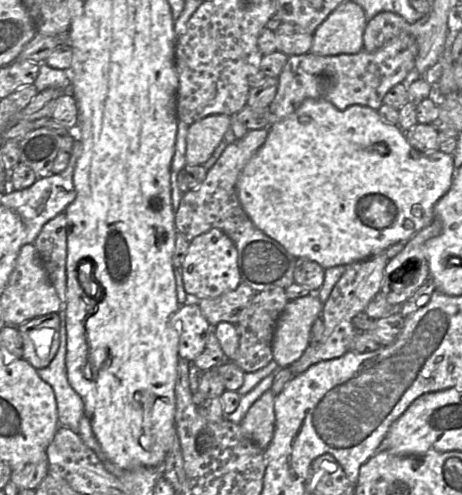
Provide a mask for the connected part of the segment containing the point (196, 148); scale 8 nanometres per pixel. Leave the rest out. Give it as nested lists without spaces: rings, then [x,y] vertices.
[[[214,114],[189,125],[186,136],[186,163],[203,165],[224,140],[226,131],[231,127],[231,118]]]

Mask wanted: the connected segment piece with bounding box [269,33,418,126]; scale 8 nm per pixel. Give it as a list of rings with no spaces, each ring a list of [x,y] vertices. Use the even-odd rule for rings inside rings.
[[[402,33],[375,52],[362,50],[356,54],[319,56],[311,52],[289,56],[278,76],[278,89],[269,105],[270,126],[282,121],[306,100],[325,100],[338,110],[362,105],[377,111],[385,94],[395,85],[414,76],[418,45],[414,36]]]

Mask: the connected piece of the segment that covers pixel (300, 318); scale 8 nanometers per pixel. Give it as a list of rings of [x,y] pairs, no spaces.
[[[316,293],[289,301],[280,314],[272,341],[273,361],[279,368],[287,368],[297,361],[311,342],[311,328],[314,321],[321,317],[322,302]]]

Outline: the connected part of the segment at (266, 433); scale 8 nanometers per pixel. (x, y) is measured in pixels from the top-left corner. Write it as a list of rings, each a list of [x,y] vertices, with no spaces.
[[[265,391],[248,409],[240,422],[240,428],[259,448],[265,450],[270,444],[275,429],[274,397]]]

